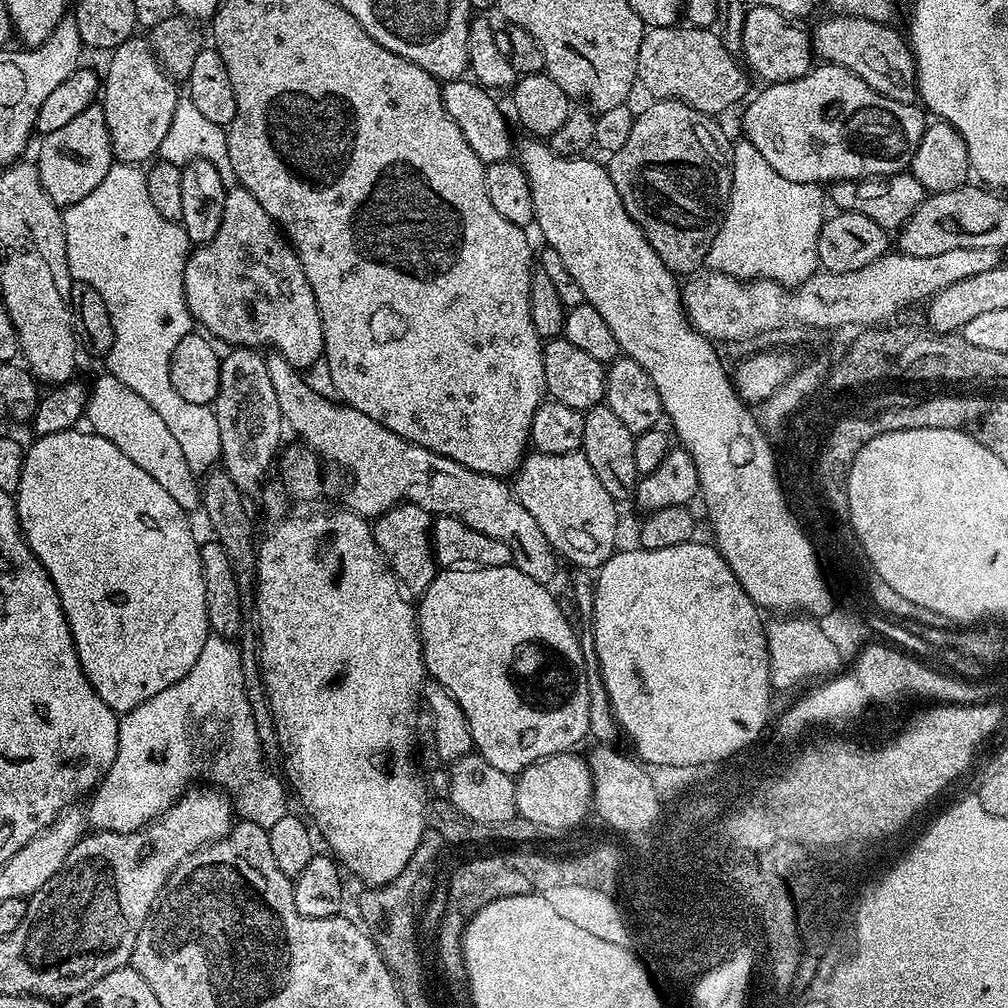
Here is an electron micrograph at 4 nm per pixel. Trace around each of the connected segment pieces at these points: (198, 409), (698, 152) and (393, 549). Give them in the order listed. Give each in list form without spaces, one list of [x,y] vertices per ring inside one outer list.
[[[119,162],[113,163],[112,169],[106,174],[106,178],[102,178],[102,182],[98,182],[98,186],[94,186],[94,190],[90,190],[90,194],[86,194],[86,198],[82,198],[82,202],[67,205],[63,209],[62,215],[64,218],[66,258],[73,281],[81,280],[90,286],[94,286],[94,290],[98,290],[98,294],[102,294],[102,302],[106,302],[106,310],[110,310],[110,322],[114,326],[114,342],[106,357],[107,371],[114,378],[118,378],[118,382],[130,386],[130,390],[134,390],[134,394],[138,394],[138,398],[143,398],[160,415],[162,422],[166,422],[166,427],[170,430],[170,434],[174,434],[178,447],[182,449],[182,454],[186,454],[186,466],[190,466],[192,472],[207,474],[213,471],[221,463],[220,451],[222,450],[218,421],[213,409],[207,404],[186,402],[186,398],[182,398],[182,394],[178,394],[178,390],[174,390],[174,386],[170,382],[170,358],[174,354],[174,346],[178,346],[178,342],[182,342],[182,338],[186,338],[186,334],[193,331],[194,328],[194,321],[184,297],[184,267],[190,255],[190,245],[184,225],[175,220],[162,218],[162,214],[158,214],[158,210],[154,210],[154,205],[150,202],[150,194],[146,191],[146,172],[143,167]]]
[[[656,100],[632,121],[630,138],[622,150],[611,153],[606,167],[626,206],[626,214],[644,231],[650,246],[662,258],[671,272],[696,274],[705,267],[708,251],[724,221],[724,209],[728,206],[732,189],[732,154],[730,139],[715,124],[713,117],[686,106],[680,100]]]
[[[401,502],[389,508],[373,521],[372,536],[376,548],[383,554],[400,586],[414,598],[427,590],[436,577],[438,565],[433,554],[431,542],[431,513],[407,502]]]

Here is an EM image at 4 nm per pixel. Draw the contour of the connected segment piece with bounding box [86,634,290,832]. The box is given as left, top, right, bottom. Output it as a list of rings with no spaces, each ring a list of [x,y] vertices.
[[[212,634],[202,646],[198,662],[190,666],[181,680],[120,716],[118,750],[114,762],[87,801],[86,820],[101,832],[137,832],[159,818],[193,782],[207,782],[230,795],[235,811],[243,819],[269,829],[290,812],[288,796],[284,793],[285,781],[272,771],[264,762],[258,730],[254,730],[254,718],[244,689],[240,649],[231,639]]]

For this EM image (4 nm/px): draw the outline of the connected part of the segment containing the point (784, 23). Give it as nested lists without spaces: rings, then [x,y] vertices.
[[[749,7],[742,27],[742,60],[753,77],[761,76],[768,84],[790,82],[802,78],[814,67],[814,49],[809,25],[803,19],[787,16],[773,8]]]

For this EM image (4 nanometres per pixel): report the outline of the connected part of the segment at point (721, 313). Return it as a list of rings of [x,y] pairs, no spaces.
[[[962,246],[962,250],[946,250],[943,254],[933,254],[930,258],[908,256],[899,250],[889,251],[879,256],[870,266],[862,266],[862,270],[849,272],[817,271],[815,276],[806,282],[788,287],[773,280],[739,280],[721,272],[705,271],[691,277],[689,284],[682,288],[684,313],[688,321],[696,327],[707,340],[748,340],[755,332],[772,332],[775,328],[787,329],[791,325],[820,328],[848,328],[851,324],[858,326],[880,326],[891,321],[891,316],[899,314],[903,308],[911,304],[927,301],[937,292],[946,290],[946,286],[954,286],[954,282],[962,282],[962,278],[974,278],[974,274],[983,274],[986,270],[1001,267],[1001,249],[986,246]]]

